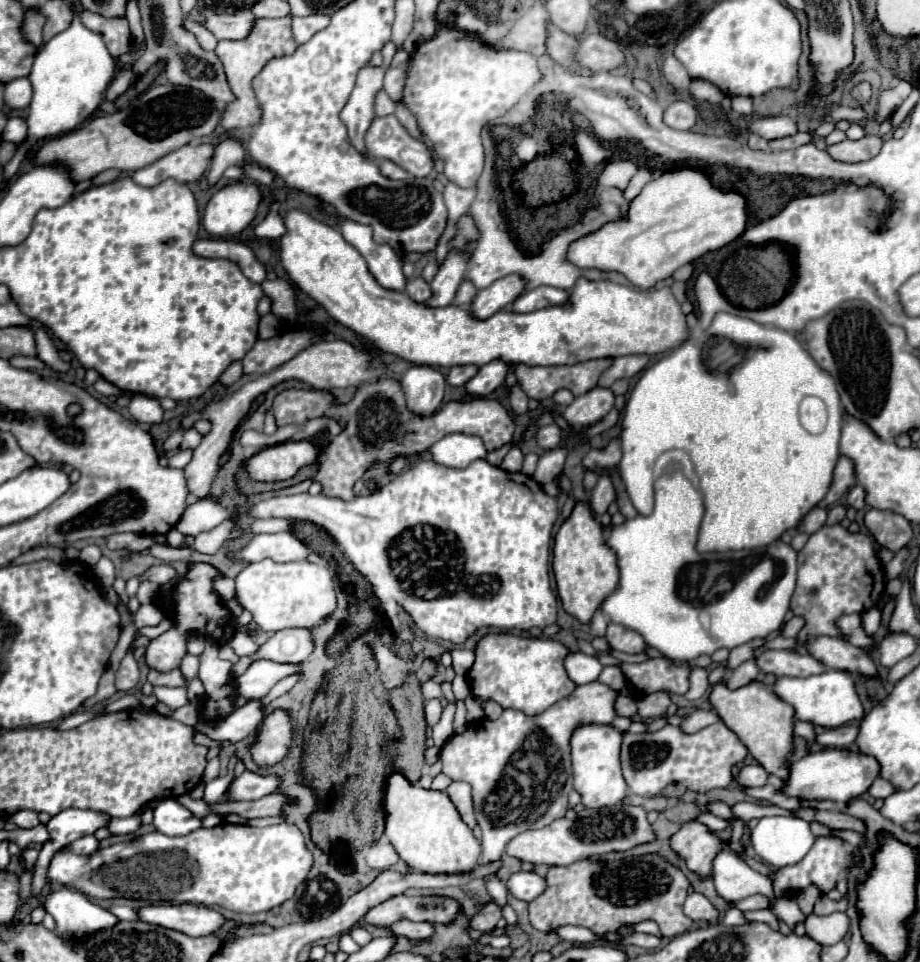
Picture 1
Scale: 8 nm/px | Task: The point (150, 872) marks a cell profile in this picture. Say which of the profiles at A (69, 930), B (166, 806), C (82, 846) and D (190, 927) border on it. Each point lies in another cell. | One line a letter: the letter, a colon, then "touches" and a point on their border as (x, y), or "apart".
A: touches (69, 887)
B: touches (178, 835)
C: touches (78, 853)
D: touches (165, 902)

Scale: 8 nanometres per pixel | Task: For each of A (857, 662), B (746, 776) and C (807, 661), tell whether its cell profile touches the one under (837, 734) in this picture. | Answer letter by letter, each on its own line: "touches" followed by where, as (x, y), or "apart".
A: apart
B: apart
C: apart

